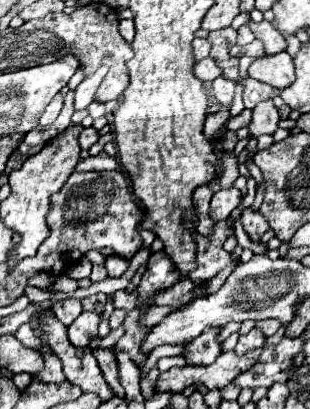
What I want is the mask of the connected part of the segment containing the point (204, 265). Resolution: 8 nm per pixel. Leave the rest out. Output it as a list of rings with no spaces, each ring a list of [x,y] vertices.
[[[221,220],[215,224],[213,234],[201,236],[193,230],[193,240],[197,242],[197,268],[187,274],[193,282],[203,282],[219,274],[227,266],[237,266],[241,260],[233,260],[229,252],[223,250],[223,242],[233,234],[233,228],[227,224],[227,220]]]

